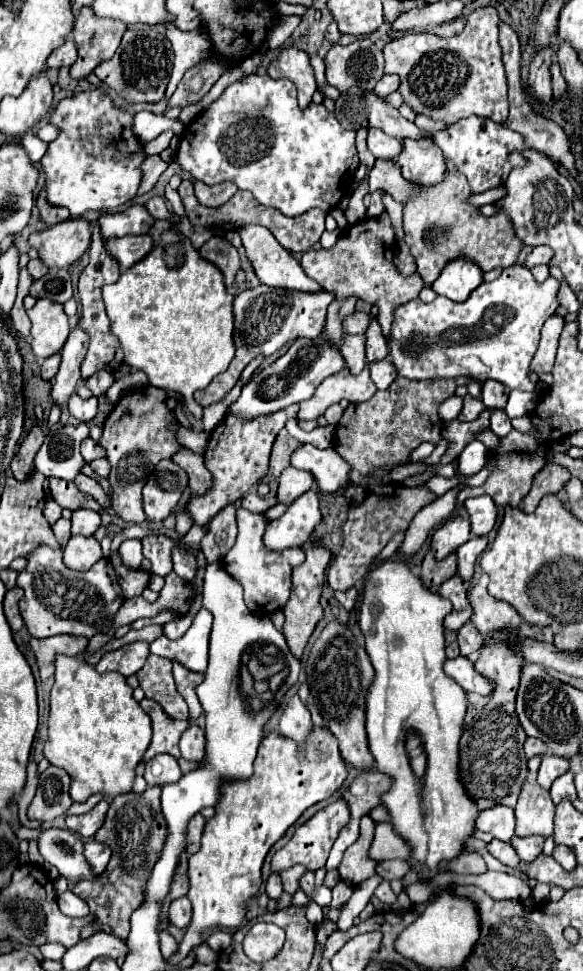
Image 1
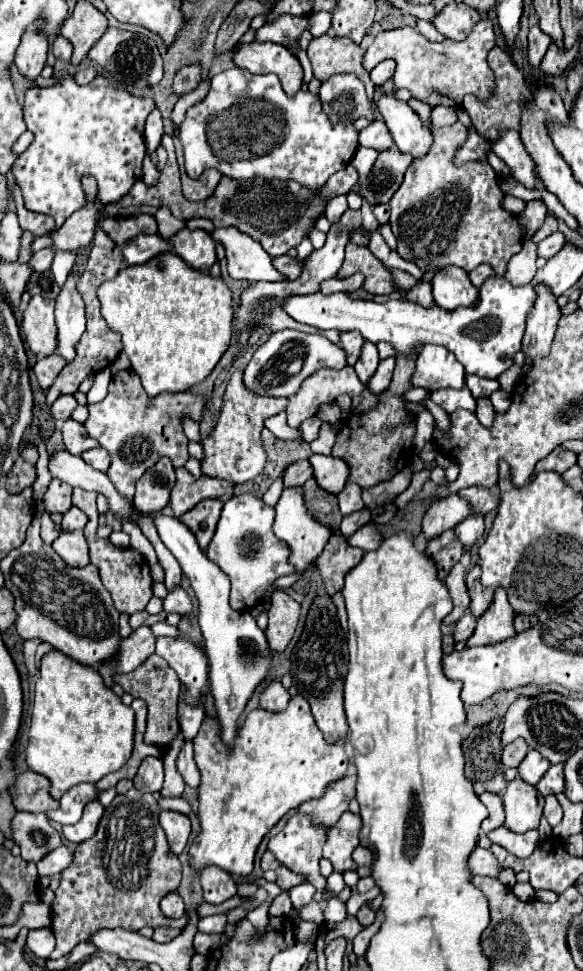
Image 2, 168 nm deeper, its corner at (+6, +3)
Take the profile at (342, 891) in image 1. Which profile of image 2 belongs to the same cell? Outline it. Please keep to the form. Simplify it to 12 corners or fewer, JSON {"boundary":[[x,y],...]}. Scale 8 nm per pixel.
{"boundary":[[333,871],[327,890],[336,896],[345,887],[342,873]]}

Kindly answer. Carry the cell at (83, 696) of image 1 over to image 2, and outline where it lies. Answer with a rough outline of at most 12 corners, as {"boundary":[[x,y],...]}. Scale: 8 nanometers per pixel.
{"boundary":[[56,650],[36,680],[26,764],[60,800],[120,770],[132,708]]}

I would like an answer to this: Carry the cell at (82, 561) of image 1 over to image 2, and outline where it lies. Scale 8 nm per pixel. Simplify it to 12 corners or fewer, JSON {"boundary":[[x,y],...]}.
{"boundary":[[64,532],[52,542],[68,566],[86,566],[82,532]]}

